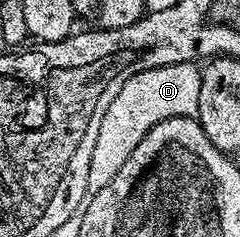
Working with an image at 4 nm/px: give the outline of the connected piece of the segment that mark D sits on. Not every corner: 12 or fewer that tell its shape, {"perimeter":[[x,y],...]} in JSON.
{"perimeter":[[198,62],[129,77],[89,165],[105,189],[158,123],[198,116]]}

